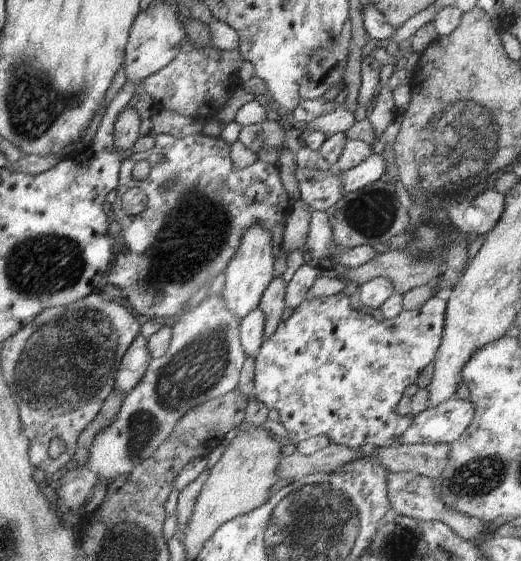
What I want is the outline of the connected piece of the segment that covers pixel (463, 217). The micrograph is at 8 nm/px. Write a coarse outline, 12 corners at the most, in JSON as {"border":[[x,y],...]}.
{"border":[[495,188],[471,199],[446,200],[461,233],[484,236],[505,203]]}

